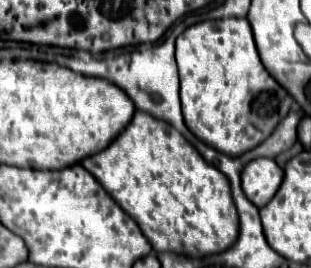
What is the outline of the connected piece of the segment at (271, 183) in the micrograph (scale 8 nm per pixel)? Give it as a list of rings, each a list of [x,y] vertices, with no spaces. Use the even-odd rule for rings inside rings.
[[[256,158],[242,172],[244,194],[258,208],[266,206],[272,200],[282,180],[284,180],[284,170],[270,158]]]

